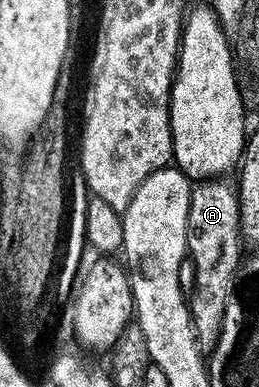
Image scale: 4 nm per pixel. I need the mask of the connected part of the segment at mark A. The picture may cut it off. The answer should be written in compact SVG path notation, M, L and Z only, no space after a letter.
M204 180L192 185L189 200L189 220L187 221L187 252L195 266L196 282L193 297L190 299L191 321L195 323L195 332L200 347L210 348L215 345L215 335L223 319L223 309L237 286L237 271L241 266L239 254L239 196L234 185L225 180Z

